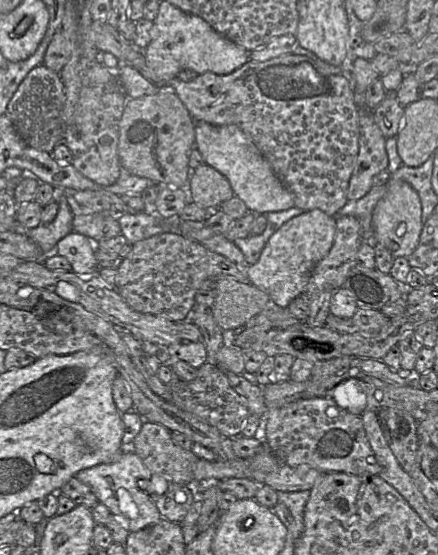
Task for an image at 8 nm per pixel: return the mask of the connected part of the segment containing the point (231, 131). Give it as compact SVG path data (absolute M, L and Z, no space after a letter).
M195 121L195 147L204 162L229 181L234 195L239 197L254 214L287 210L295 206L291 193L272 170L269 162L252 139L236 125L213 125Z

